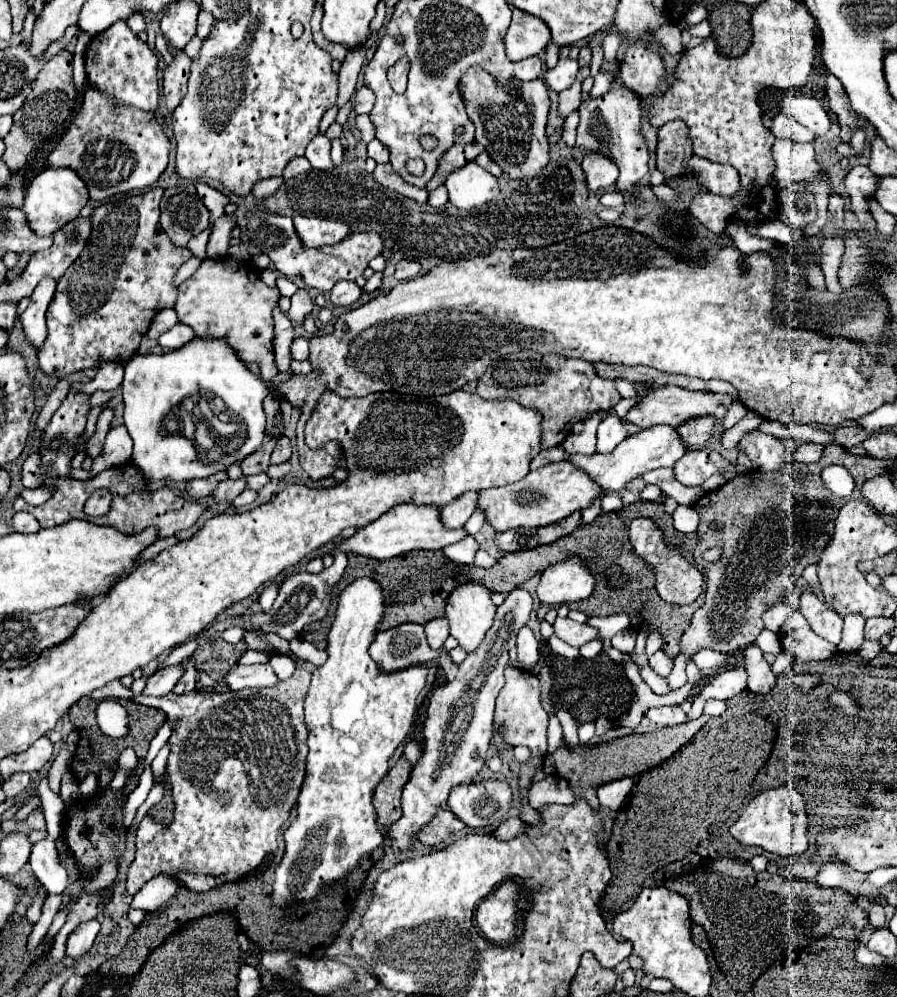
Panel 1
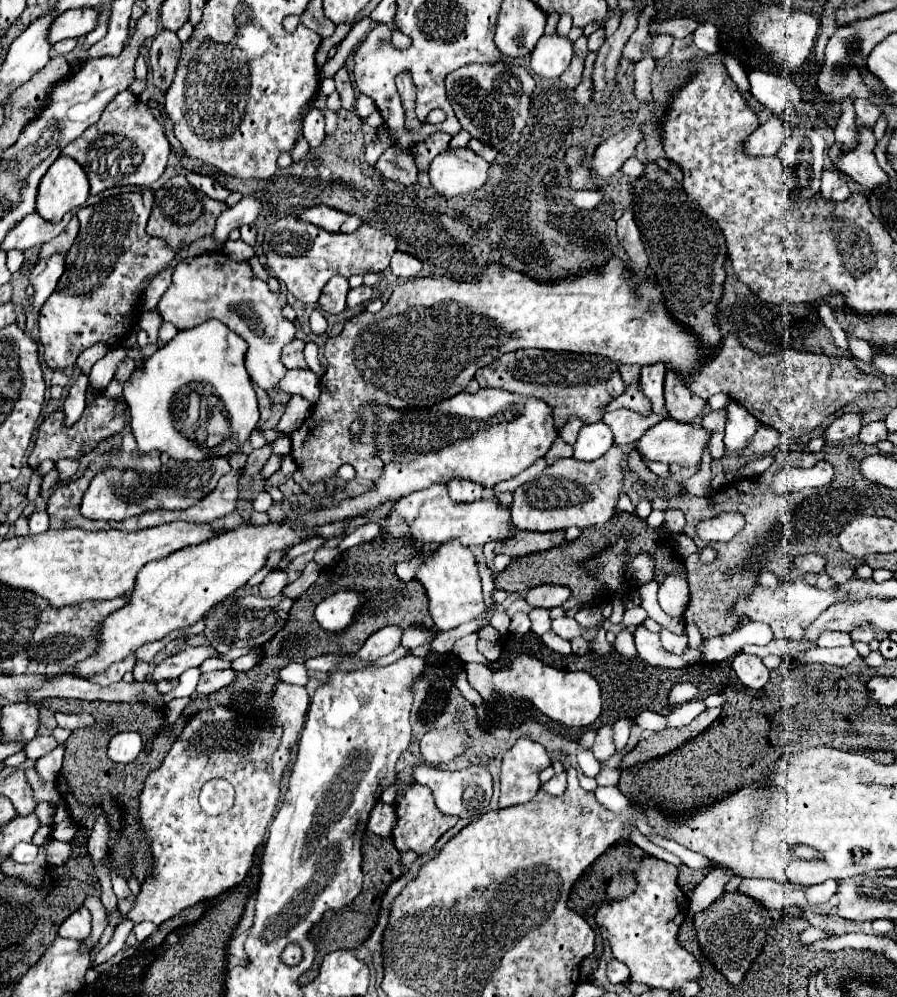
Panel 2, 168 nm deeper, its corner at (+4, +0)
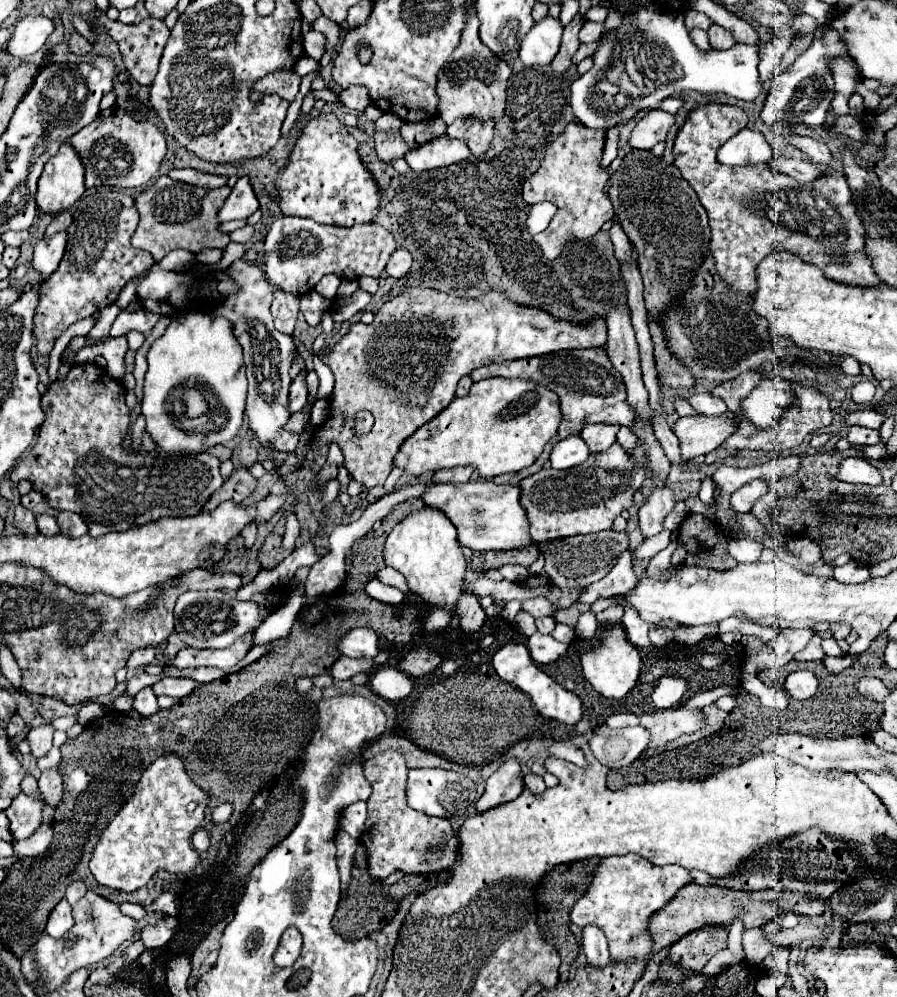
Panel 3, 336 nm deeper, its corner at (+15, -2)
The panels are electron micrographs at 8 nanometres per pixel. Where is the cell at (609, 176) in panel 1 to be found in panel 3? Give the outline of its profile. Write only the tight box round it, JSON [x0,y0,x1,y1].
[628,109,674,149]

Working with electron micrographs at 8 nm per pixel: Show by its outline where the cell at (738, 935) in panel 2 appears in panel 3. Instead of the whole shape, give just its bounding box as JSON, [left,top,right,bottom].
[666,927,728,973]

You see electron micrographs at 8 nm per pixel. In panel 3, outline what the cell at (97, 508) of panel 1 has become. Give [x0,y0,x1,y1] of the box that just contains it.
[10,363,224,537]

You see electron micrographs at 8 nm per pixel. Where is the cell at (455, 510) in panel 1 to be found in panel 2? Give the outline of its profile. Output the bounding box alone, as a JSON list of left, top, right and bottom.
[447,479,483,503]

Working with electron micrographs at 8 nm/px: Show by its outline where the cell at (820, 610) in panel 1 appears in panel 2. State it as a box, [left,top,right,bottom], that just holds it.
[817,631,851,647]

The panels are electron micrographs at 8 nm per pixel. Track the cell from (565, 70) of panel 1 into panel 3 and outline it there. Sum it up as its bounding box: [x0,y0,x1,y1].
[520,17,562,67]

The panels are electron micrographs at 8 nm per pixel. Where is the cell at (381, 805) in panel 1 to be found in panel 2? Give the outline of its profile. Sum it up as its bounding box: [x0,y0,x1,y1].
[367,801,397,837]

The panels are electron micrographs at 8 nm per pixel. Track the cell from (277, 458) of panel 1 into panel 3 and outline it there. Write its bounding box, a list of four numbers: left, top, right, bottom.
[290,371,308,413]

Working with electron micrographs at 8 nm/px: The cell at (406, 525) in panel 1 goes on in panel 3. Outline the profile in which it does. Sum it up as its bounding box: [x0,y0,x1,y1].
[424,479,532,551]

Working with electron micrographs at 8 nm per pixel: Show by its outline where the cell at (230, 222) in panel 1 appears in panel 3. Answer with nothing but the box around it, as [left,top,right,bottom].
[218,175,258,221]

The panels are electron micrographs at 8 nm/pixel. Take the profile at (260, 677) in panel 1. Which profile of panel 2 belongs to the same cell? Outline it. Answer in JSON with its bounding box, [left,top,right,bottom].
[197,669,237,695]

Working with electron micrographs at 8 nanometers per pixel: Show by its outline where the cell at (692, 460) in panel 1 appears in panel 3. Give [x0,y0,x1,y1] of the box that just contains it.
[618,427,636,451]

